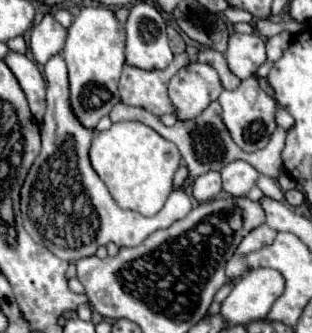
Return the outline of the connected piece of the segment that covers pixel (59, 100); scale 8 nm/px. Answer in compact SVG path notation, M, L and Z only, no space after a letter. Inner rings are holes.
M54 54L46 66L46 114L42 124L42 150L34 160L22 190L20 190L20 208L24 228L30 236L46 246L52 254L66 262L94 256L100 246L114 242L120 248L138 246L148 238L148 234L172 226L176 220L182 220L190 210L192 202L184 190L174 190L164 208L146 218L132 210L122 210L112 200L108 188L94 172L88 160L88 148L92 132L82 128L74 114L70 112L68 100L68 72L62 54ZM100 214L102 214L102 234L100 234Z

